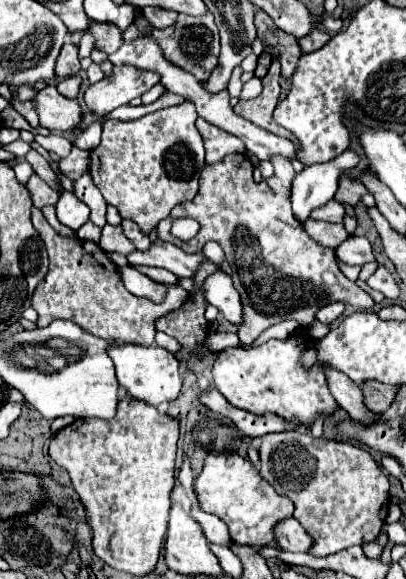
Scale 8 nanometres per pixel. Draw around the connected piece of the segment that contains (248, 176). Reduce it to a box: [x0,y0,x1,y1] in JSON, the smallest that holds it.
[158,154,376,344]

